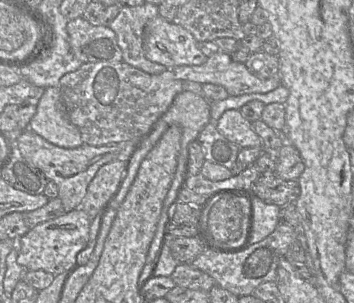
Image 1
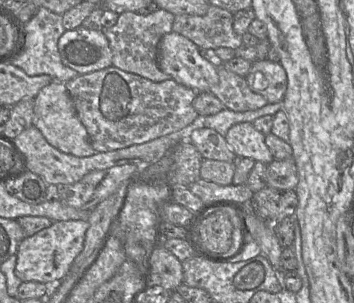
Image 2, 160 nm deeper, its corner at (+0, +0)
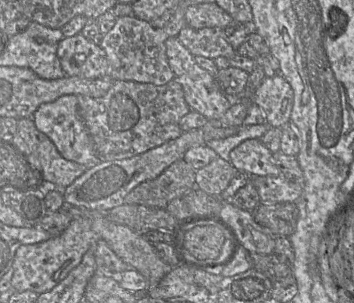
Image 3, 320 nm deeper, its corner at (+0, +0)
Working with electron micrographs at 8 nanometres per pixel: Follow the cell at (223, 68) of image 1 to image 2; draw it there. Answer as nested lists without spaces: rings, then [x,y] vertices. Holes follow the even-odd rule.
[[[223,65],[217,68],[219,81],[210,89],[225,106],[235,112],[252,111],[262,108],[267,100],[260,94],[255,93],[248,86],[246,78],[239,76]]]

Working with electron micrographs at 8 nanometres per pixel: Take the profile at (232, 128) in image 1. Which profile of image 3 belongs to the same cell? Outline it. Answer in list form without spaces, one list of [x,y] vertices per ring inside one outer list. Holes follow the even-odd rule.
[[[247,139],[230,152],[230,160],[237,171],[251,177],[281,176],[274,154],[260,139]]]

